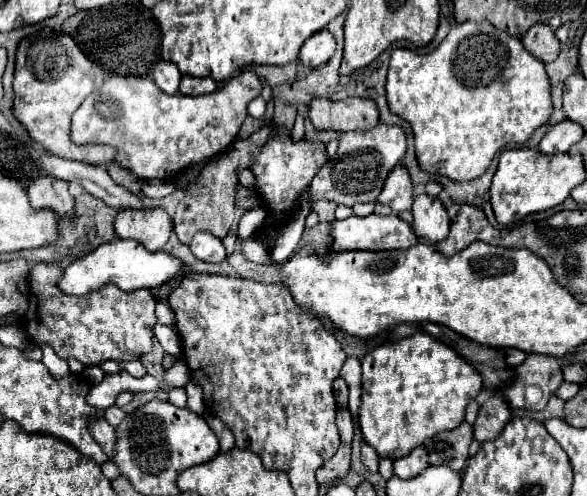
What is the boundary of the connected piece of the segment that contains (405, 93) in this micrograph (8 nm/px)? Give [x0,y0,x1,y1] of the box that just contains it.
[385,21,553,181]

